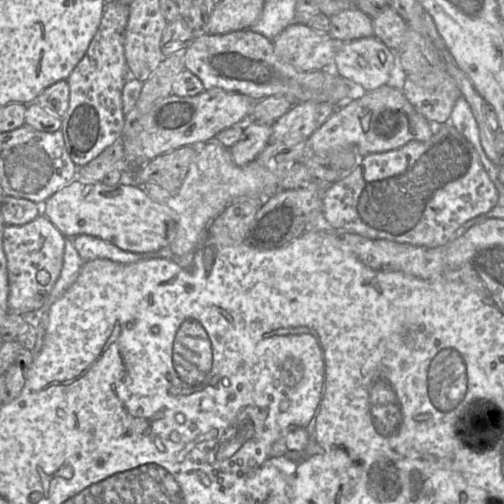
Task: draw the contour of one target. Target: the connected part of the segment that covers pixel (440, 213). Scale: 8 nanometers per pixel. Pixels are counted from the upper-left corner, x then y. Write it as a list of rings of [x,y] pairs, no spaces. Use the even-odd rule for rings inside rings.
[[[451,123],[435,125],[428,141],[412,141],[395,150],[359,158],[354,170],[331,184],[323,195],[323,214],[331,231],[434,248],[452,241],[454,233],[466,221],[497,206],[500,194],[476,149]]]

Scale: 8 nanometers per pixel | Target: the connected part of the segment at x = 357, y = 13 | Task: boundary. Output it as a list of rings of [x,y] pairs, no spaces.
[[[351,8],[330,17],[328,34],[338,43],[373,37],[373,19],[358,8]]]

